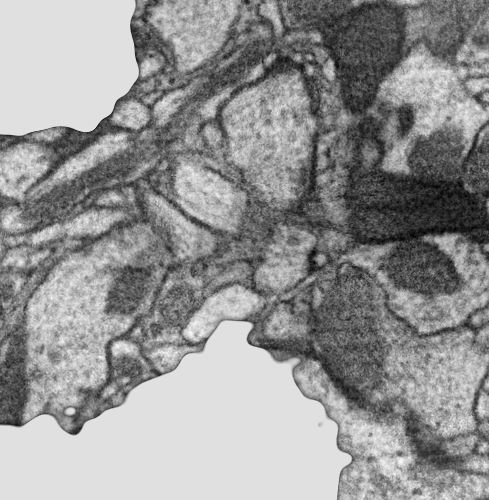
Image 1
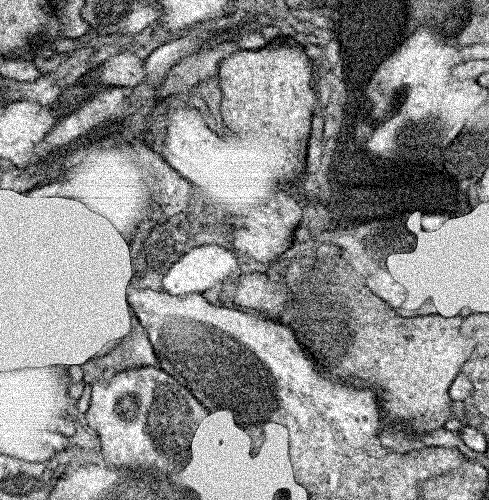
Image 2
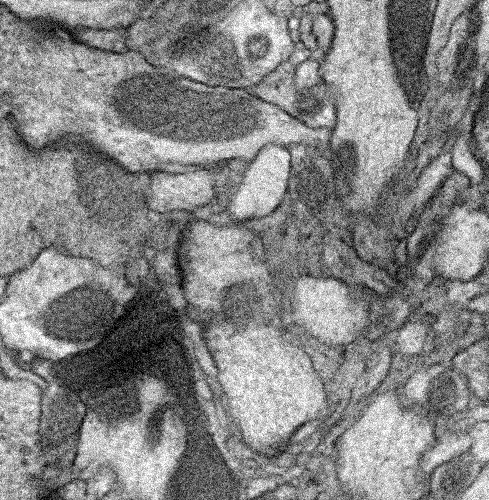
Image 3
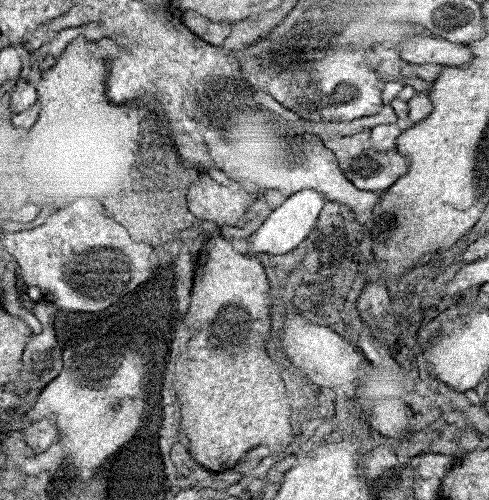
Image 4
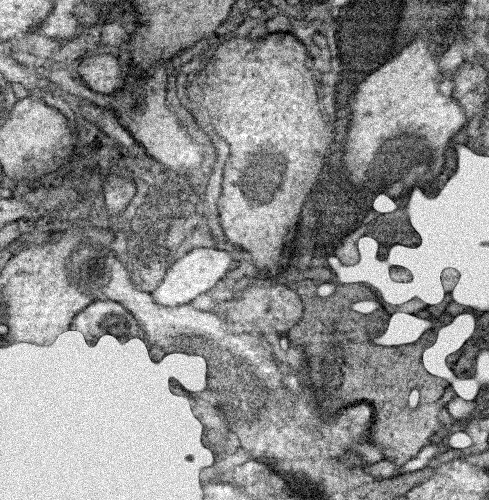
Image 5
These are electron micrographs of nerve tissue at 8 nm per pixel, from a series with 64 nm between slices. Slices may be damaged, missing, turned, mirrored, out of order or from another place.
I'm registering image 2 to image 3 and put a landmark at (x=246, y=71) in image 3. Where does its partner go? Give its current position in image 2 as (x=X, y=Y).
(x=149, y=386)

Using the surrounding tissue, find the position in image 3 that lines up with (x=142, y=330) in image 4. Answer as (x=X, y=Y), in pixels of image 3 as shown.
(x=147, y=342)

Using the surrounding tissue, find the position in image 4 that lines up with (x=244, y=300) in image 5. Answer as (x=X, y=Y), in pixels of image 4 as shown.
(x=240, y=202)

